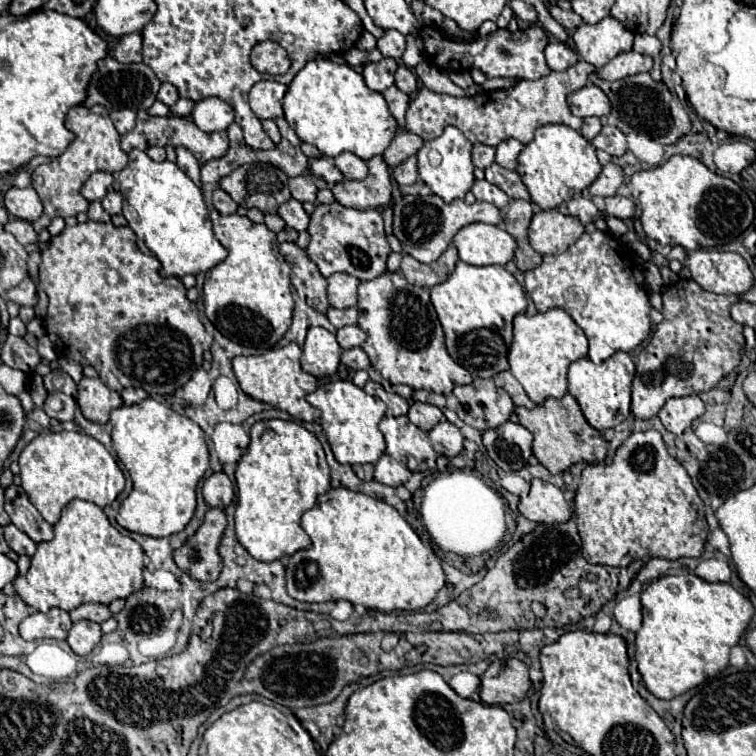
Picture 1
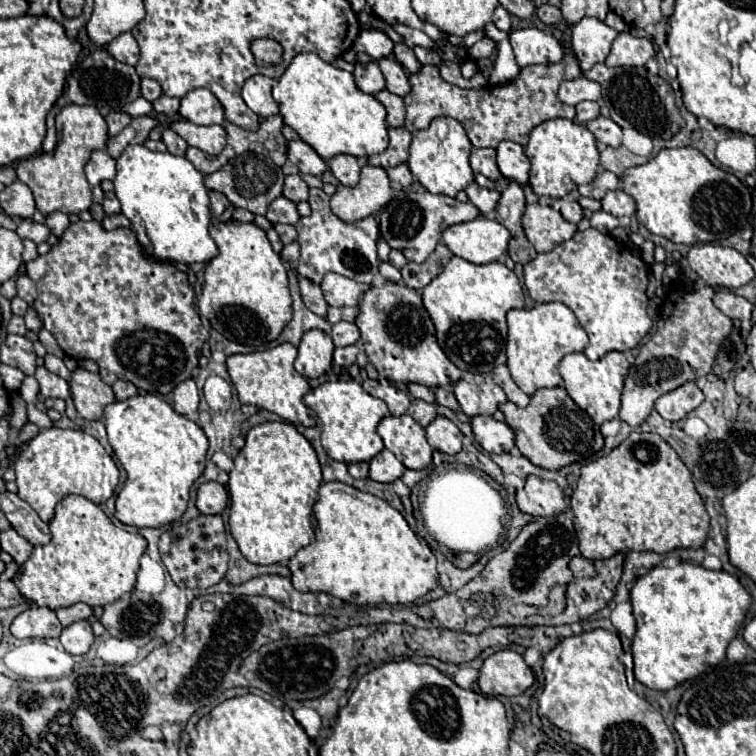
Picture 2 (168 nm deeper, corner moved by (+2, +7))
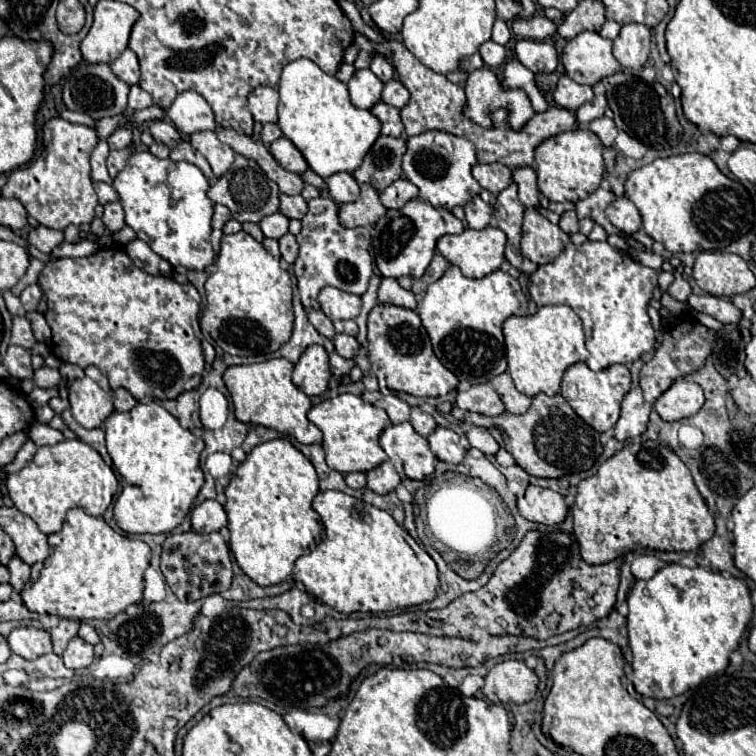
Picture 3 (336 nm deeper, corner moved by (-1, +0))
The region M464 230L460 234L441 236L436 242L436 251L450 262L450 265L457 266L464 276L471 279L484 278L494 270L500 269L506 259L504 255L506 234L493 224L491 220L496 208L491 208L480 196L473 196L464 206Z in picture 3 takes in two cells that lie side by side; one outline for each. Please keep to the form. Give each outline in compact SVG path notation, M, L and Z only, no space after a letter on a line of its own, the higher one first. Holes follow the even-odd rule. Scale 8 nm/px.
M473 196L464 206L465 219L464 224L466 227L473 230L483 230L487 226L493 224L491 220L493 213L496 213L496 208L491 208L486 204L480 196Z
M491 224L483 230L473 230L465 226L460 234L438 238L436 251L439 251L450 262L450 265L457 266L467 278L479 279L500 269L501 264L506 259L504 255L506 241L506 234L495 224Z

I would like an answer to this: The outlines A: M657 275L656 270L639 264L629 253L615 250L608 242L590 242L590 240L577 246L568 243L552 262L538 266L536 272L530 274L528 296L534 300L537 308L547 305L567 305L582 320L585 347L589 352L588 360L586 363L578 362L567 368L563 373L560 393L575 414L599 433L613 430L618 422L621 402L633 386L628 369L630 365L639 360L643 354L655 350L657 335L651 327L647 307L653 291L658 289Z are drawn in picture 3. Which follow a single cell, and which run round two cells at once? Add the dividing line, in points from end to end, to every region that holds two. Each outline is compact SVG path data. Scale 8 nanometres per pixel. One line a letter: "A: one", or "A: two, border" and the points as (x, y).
A: two, border (586, 363), (594, 371), (601, 370), (613, 363), (623, 363), (628, 367)

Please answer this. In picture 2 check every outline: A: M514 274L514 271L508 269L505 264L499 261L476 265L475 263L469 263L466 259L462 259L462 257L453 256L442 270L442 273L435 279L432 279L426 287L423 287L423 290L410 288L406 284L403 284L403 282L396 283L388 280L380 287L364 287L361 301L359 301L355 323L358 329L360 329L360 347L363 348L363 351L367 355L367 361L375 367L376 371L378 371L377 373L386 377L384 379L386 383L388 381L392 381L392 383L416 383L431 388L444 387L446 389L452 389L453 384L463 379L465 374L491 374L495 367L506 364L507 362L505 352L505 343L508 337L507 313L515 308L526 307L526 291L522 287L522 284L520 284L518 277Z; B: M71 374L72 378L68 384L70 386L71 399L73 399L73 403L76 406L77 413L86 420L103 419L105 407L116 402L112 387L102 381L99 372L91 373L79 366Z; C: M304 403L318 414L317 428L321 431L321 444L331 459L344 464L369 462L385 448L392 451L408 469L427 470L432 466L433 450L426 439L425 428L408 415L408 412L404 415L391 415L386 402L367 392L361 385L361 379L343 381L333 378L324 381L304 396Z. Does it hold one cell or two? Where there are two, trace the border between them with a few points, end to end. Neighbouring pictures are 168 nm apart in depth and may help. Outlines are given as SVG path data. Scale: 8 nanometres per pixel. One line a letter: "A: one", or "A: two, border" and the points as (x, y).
A: two, border (421, 290), (423, 306), (433, 322), (437, 344), (443, 353), (464, 374)
B: one
C: two, border (389, 414), (377, 424), (376, 428), (376, 432), (385, 447)

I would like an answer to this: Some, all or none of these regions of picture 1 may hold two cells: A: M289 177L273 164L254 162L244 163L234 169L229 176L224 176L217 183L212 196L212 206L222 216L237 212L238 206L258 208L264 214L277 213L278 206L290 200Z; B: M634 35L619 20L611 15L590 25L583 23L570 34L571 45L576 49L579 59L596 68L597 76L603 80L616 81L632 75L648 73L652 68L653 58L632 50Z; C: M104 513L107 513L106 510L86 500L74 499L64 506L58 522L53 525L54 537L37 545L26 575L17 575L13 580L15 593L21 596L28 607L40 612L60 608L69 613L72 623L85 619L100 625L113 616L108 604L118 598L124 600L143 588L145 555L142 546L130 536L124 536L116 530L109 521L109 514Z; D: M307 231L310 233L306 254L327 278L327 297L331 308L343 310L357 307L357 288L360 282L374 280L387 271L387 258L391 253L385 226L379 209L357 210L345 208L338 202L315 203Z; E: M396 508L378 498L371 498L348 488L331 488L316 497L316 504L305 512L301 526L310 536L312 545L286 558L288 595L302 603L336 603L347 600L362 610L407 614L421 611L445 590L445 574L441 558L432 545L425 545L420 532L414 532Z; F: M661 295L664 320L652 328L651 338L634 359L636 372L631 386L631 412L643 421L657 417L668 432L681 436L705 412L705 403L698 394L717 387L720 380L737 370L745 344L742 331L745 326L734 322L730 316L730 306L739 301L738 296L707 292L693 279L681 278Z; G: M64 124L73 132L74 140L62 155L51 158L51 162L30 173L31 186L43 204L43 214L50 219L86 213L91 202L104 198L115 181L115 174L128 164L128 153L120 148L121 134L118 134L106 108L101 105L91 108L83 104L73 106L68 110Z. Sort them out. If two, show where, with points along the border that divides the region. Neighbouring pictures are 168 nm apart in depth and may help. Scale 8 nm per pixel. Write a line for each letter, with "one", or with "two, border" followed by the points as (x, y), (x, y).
A: two, border (217, 187), (220, 187), (238, 205)
B: two, border (631, 50), (620, 51), (597, 71)
C: two, border (107, 605), (104, 603), (82, 603), (69, 613)
D: two, border (327, 279), (333, 273), (342, 271), (353, 275), (360, 281)
E: one
F: two, border (697, 394), (695, 392), (670, 397), (661, 406), (657, 416)
G: two, border (114, 174), (109, 171), (98, 170), (82, 184), (79, 191), (90, 202)

